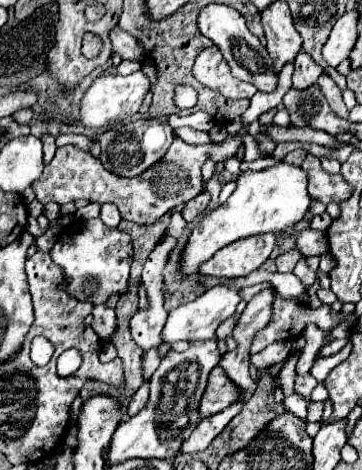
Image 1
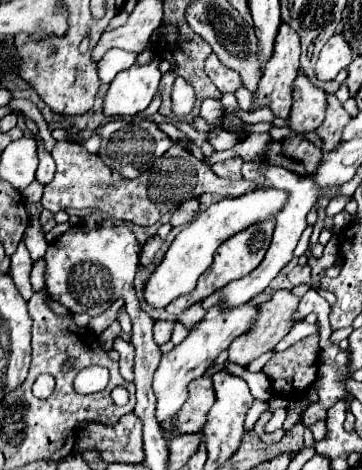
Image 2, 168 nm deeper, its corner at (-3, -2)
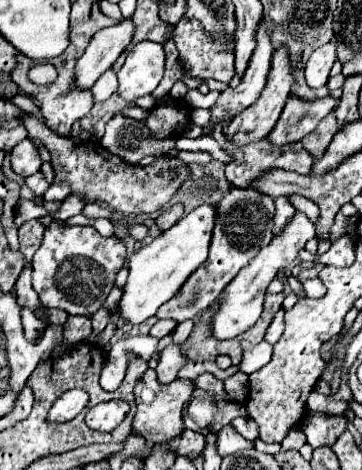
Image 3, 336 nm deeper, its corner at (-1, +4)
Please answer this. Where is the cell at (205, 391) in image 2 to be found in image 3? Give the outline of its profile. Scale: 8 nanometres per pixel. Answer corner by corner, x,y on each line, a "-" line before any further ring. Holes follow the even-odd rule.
147,370
135,386
137,414
133,418
131,432
139,434
141,438
145,438
147,442
153,442
153,444
163,444
163,442
177,438
177,434
181,434
181,430
183,430
183,408
185,408
187,400
191,398
193,390
195,388
193,388
191,380
173,380
171,384
159,384
155,370

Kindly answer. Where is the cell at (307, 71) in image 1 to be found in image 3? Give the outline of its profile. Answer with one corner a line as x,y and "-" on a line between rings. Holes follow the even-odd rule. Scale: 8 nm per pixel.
325,96
321,100
315,102
301,102
299,98
289,98
281,118
277,120
275,128
269,132
269,142
273,142
275,146
285,146
289,142
299,142
307,134
314,131
329,114
333,112
337,106
337,100
331,96

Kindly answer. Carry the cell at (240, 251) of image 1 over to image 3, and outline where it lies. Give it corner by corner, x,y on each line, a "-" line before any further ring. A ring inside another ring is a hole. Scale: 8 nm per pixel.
231,188
227,194
223,194
223,198
215,206
217,206
217,224
213,228
209,258
185,280
179,292
157,310
155,316
159,320
171,318
175,322
183,322
197,318
221,296
221,292
237,276
237,272
245,268
249,260
273,238
275,204
271,196
261,194
253,188
247,190

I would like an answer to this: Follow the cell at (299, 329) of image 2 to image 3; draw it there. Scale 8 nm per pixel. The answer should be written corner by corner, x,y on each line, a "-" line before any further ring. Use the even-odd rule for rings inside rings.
245,342
243,344
243,360
237,366
239,372
251,374
251,372
263,368
271,360
271,350
273,350
273,346
267,342
259,342
259,344

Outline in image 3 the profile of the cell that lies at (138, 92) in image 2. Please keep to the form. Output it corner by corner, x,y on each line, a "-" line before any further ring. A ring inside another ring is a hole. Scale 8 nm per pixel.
151,40
139,42
129,50
123,68
117,72
119,94
127,102
151,94
159,86
163,72
165,72
163,44

